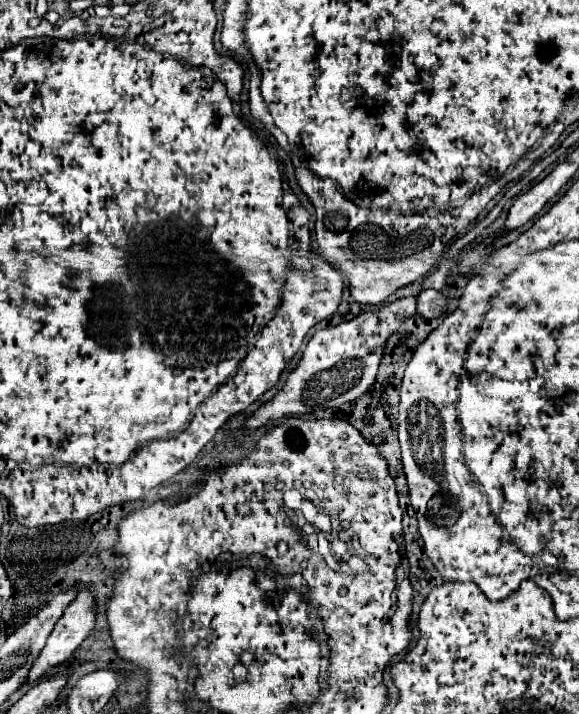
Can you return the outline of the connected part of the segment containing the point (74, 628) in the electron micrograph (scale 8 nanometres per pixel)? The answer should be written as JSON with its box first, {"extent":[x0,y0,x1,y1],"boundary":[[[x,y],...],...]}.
{"extent":[24,592,94,684],"boundary":[[[80,592],[78,598],[64,610],[54,630],[48,636],[48,642],[36,662],[32,664],[24,684],[36,684],[52,668],[66,664],[80,642],[94,628],[94,596],[90,592]]]}

